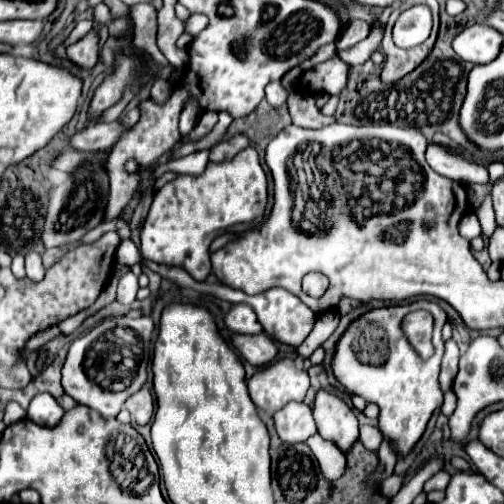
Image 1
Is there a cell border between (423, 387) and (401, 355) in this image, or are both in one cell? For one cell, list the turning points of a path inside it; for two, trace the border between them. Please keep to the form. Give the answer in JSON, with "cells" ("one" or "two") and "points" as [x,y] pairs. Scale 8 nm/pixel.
{"cells":"one","points":[[407,360]]}

